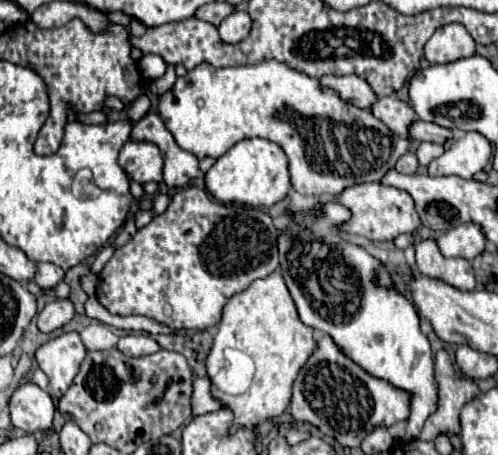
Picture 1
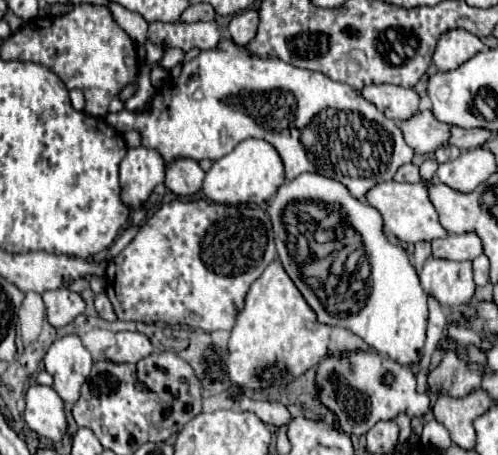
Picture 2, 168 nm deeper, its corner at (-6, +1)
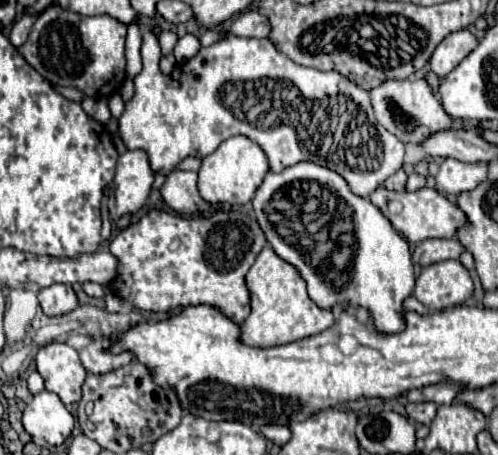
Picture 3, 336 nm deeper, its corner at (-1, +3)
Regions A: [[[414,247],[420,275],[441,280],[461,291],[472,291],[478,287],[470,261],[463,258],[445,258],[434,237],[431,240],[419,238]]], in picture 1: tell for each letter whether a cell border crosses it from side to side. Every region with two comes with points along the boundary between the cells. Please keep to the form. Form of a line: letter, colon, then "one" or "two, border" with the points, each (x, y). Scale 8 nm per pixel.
A: one

